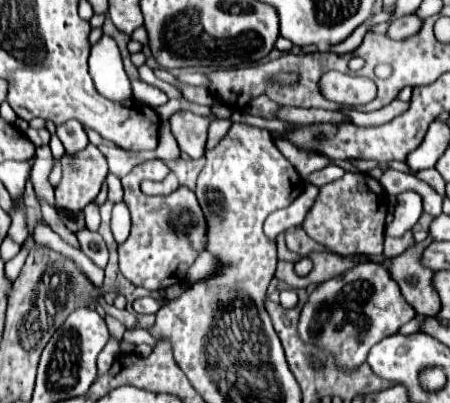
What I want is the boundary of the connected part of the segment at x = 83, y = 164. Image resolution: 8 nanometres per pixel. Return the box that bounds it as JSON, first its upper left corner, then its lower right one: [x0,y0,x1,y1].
[55,143,107,213]

